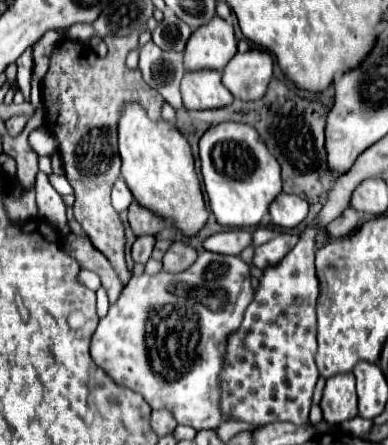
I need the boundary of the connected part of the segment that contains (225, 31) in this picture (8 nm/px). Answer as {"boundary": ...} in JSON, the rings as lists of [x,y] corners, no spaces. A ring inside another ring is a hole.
{"boundary":[[[214,16],[208,24],[204,24],[204,28],[192,32],[184,50],[184,66],[188,70],[222,70],[237,53],[237,46],[232,24]]]}

